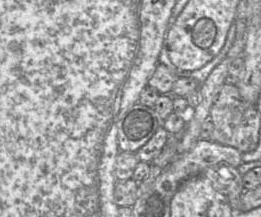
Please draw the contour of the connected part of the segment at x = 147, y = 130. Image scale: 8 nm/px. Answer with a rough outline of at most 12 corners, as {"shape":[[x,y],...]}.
{"shape":[[137,102],[118,118],[120,151],[136,153],[162,125]]}

